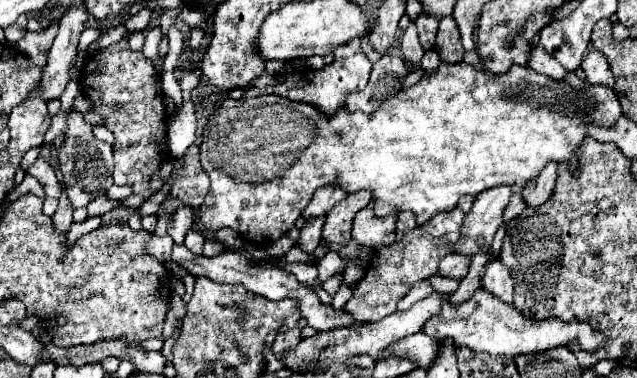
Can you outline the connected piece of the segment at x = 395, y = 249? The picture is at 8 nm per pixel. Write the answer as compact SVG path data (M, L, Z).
M454 208L450 212L442 212L432 220L418 226L414 222L412 212L400 212L396 220L396 242L390 246L376 248L362 282L356 286L350 302L346 302L344 310L350 312L356 320L378 322L396 310L396 302L422 278L438 272L438 262L448 254L454 254L454 244L458 242L464 212Z

